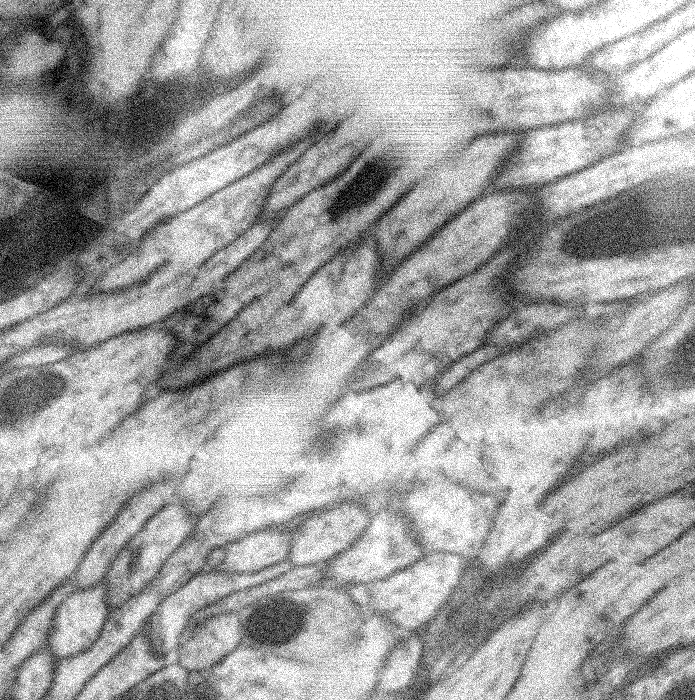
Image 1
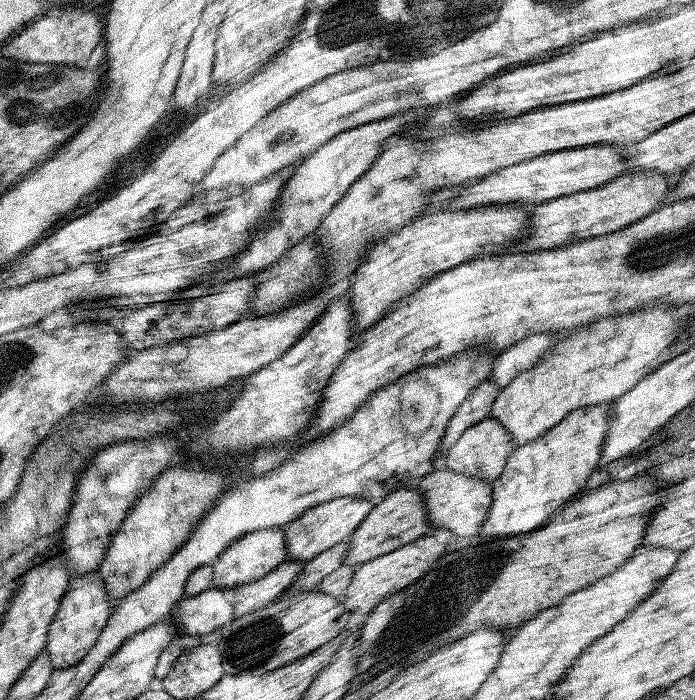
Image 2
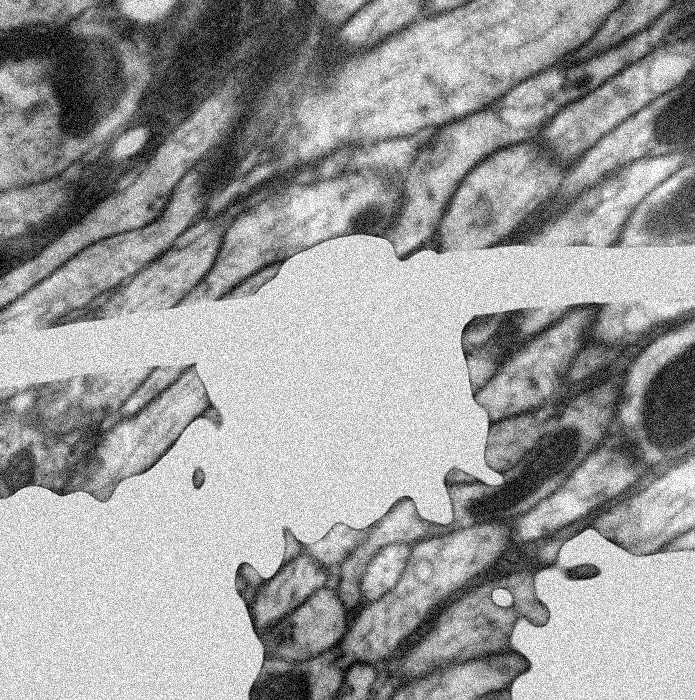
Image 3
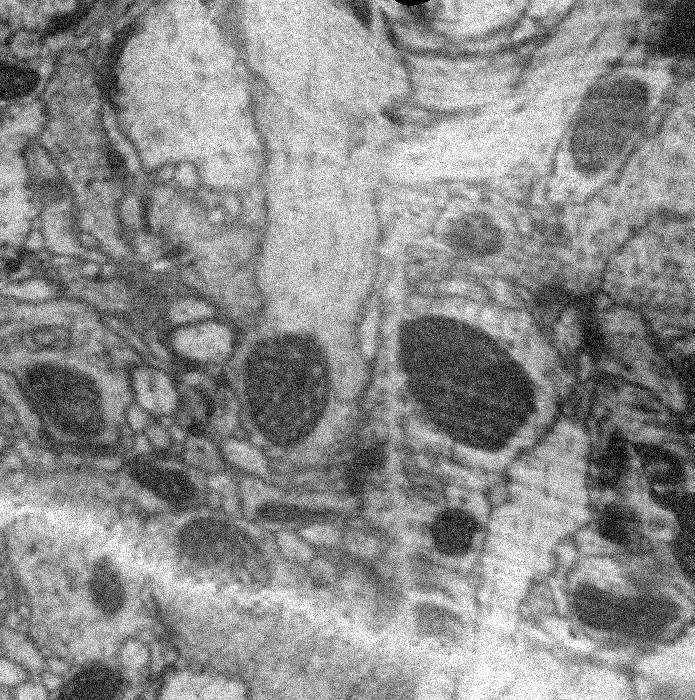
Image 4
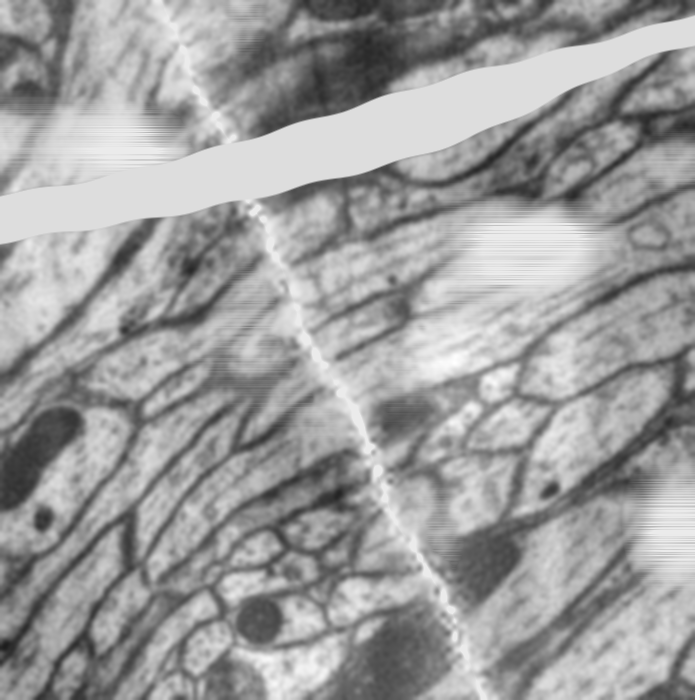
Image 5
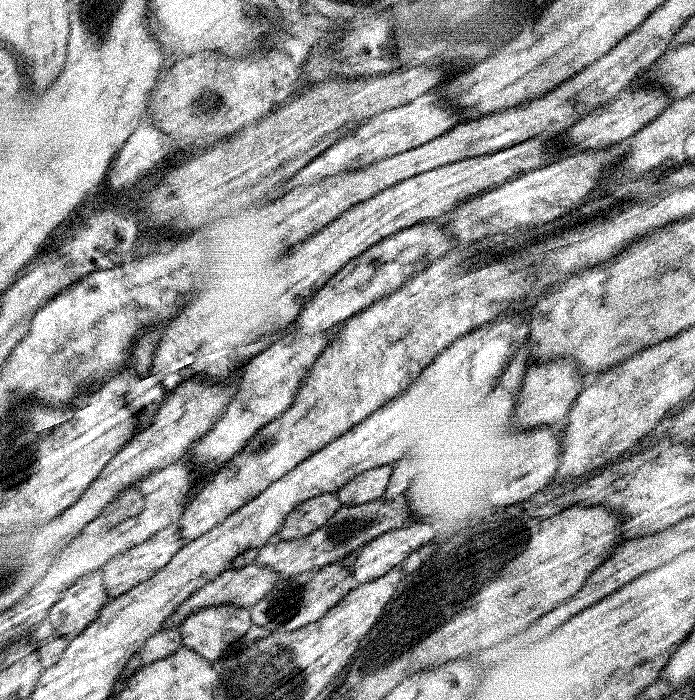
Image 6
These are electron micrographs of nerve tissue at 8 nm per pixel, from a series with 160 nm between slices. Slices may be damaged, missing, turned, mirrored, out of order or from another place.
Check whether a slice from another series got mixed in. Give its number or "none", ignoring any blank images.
4

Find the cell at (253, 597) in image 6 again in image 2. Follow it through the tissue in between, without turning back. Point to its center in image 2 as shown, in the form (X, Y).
(130, 674)

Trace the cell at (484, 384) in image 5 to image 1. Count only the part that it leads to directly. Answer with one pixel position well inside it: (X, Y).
(521, 325)

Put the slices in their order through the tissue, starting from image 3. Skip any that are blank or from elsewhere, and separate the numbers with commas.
3, 1, 2, 5, 6

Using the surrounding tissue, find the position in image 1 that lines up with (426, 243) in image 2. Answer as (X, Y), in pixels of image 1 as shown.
(382, 255)

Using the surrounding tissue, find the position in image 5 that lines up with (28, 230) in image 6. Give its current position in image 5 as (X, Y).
(83, 292)

